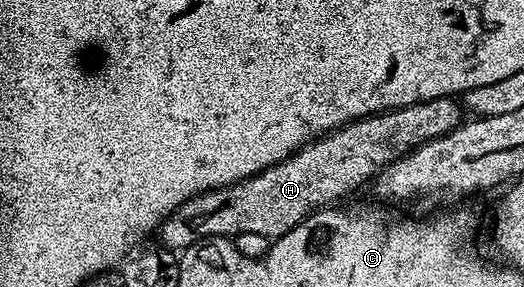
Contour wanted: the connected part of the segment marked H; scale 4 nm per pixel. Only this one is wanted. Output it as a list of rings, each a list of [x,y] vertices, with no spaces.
[[[455,97],[435,98],[410,104],[406,108],[372,114],[356,122],[347,122],[345,126],[339,126],[337,130],[315,138],[313,142],[290,155],[285,162],[268,166],[262,172],[229,186],[220,186],[216,190],[195,194],[177,210],[170,212],[167,220],[160,225],[159,241],[173,252],[183,252],[193,242],[203,238],[235,239],[236,235],[242,232],[258,232],[258,236],[266,236],[270,240],[281,238],[283,234],[300,225],[309,214],[321,208],[331,207],[339,203],[336,201],[346,197],[351,190],[358,189],[366,182],[371,183],[385,166],[396,162],[412,150],[417,150],[422,144],[438,140],[438,136],[446,136],[450,131],[457,130],[462,124],[460,114],[462,115],[462,106]]]

